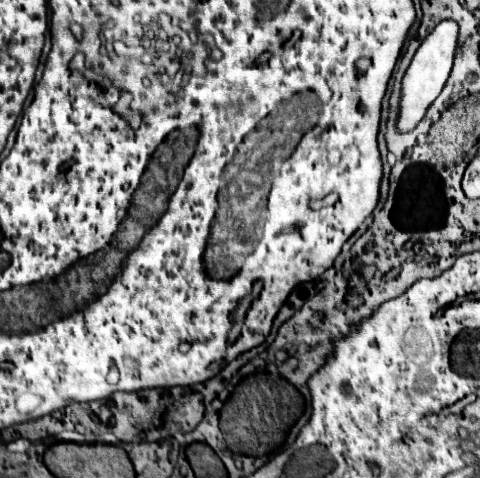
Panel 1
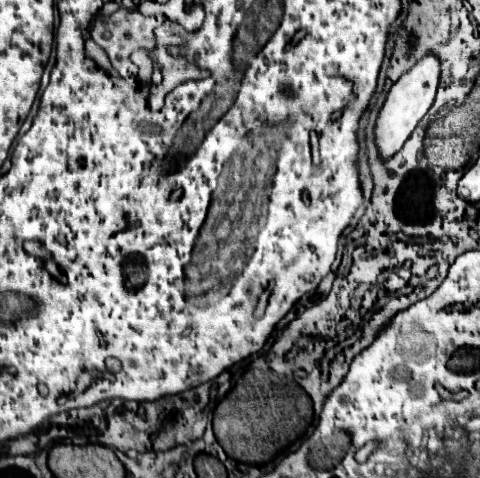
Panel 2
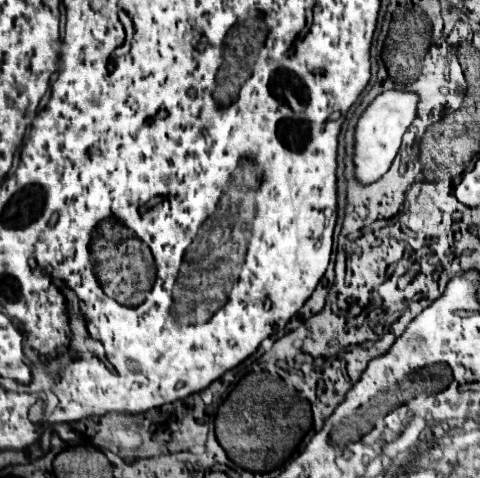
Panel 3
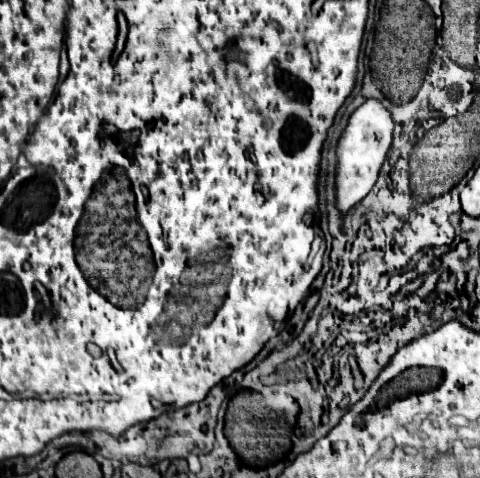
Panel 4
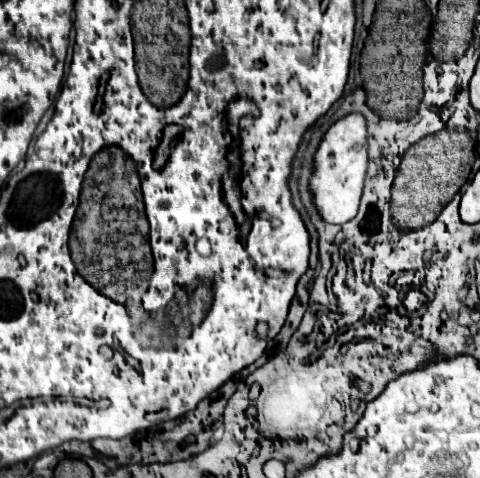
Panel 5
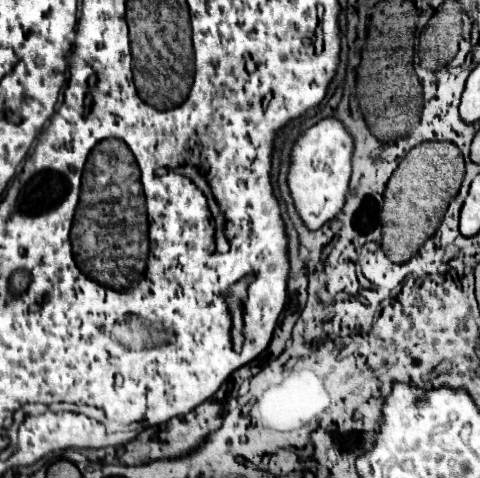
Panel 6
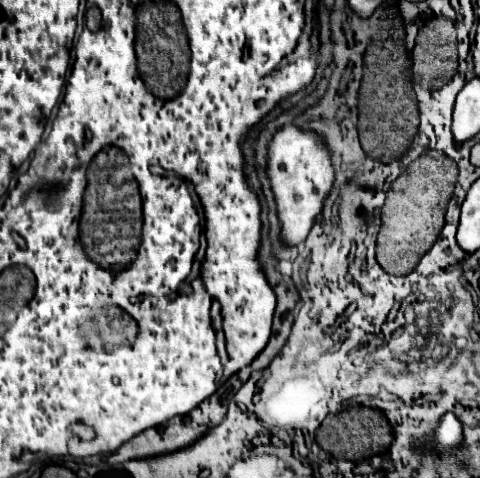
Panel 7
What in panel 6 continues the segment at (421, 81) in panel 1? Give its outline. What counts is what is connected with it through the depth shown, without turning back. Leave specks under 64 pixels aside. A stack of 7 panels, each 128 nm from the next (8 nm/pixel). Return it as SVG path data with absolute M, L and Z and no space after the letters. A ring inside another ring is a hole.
M336 118L320 120L318 124L308 128L296 140L294 150L292 150L288 186L290 186L290 194L294 198L296 210L310 230L322 228L326 222L334 220L342 212L348 190L350 190L352 152L354 152L354 136ZM310 132L312 132L312 136L310 136ZM324 144L326 144L326 148L324 148Z

